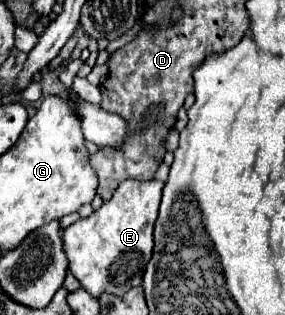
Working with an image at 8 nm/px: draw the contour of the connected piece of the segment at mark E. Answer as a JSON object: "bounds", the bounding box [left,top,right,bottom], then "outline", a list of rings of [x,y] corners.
{"bounds":[63,180,163,298],"outline":[[[125,180],[109,202],[63,232],[63,252],[69,262],[67,270],[91,296],[99,298],[103,292],[123,296],[129,288],[141,284],[145,266],[151,260],[153,224],[157,220],[161,190],[163,182],[159,180]]]}

